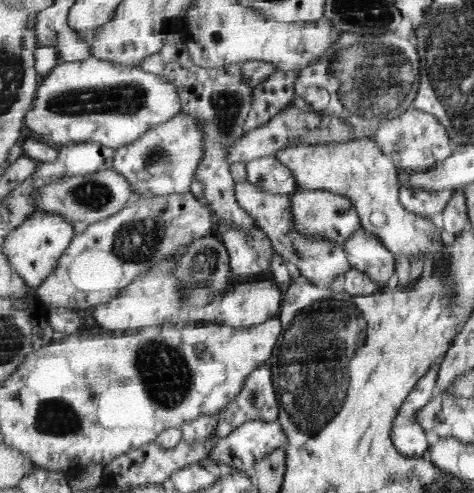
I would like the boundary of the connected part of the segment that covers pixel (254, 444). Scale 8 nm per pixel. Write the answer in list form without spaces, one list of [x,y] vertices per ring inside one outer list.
[[[279,420],[249,421],[221,439],[211,451],[210,458],[221,466],[236,467],[251,473],[266,454],[274,452],[276,448],[287,447],[288,435]]]

